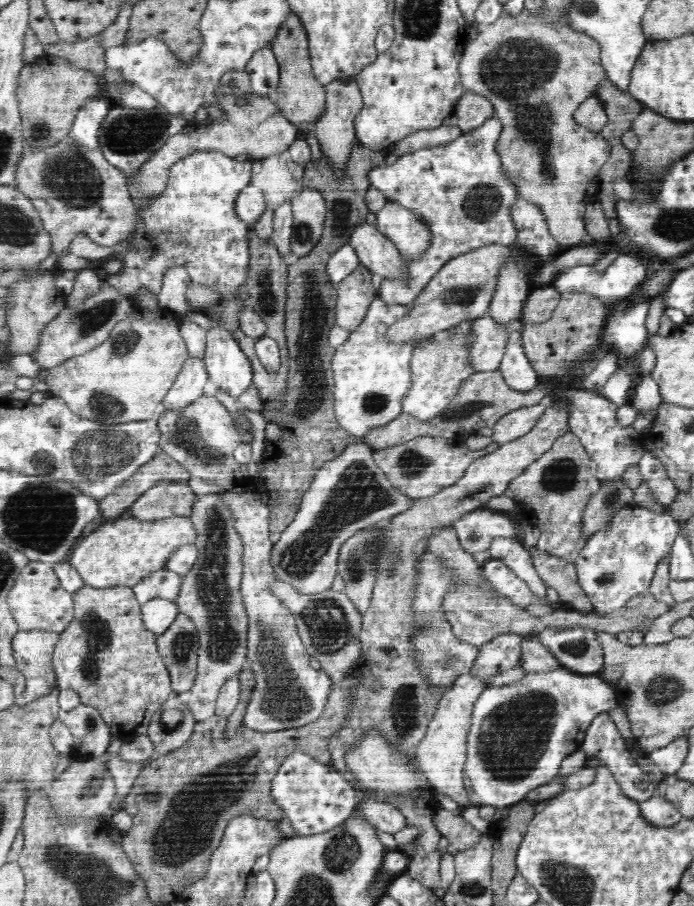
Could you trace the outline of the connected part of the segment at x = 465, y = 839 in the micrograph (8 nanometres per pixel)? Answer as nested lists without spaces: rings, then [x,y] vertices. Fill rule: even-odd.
[[[446,809],[435,811],[432,814],[434,825],[449,842],[447,851],[453,855],[468,850],[480,838],[480,831],[472,827],[460,813],[452,814]]]

